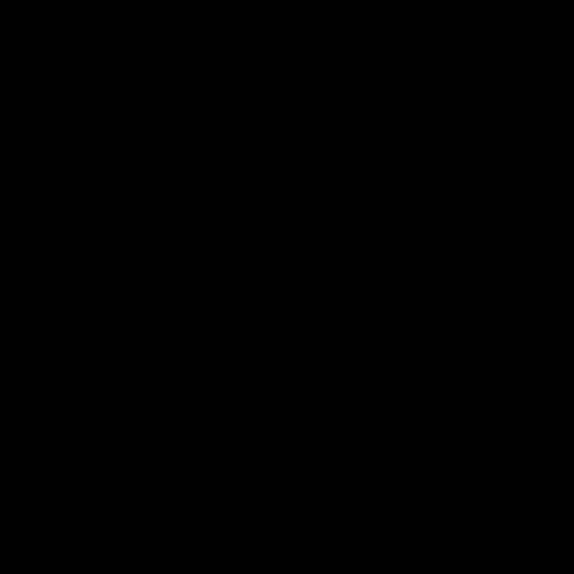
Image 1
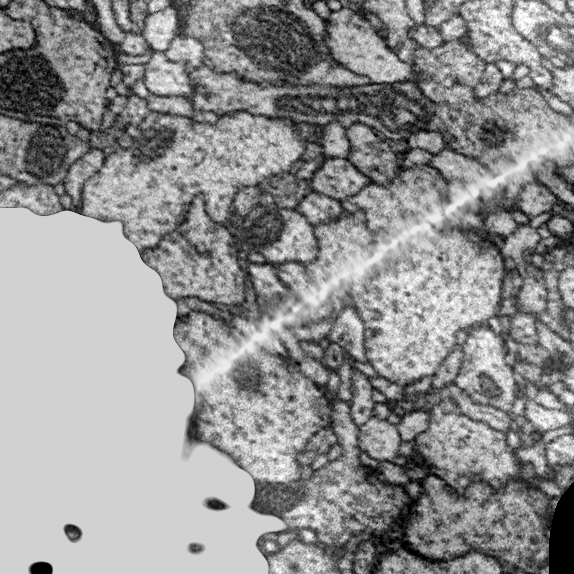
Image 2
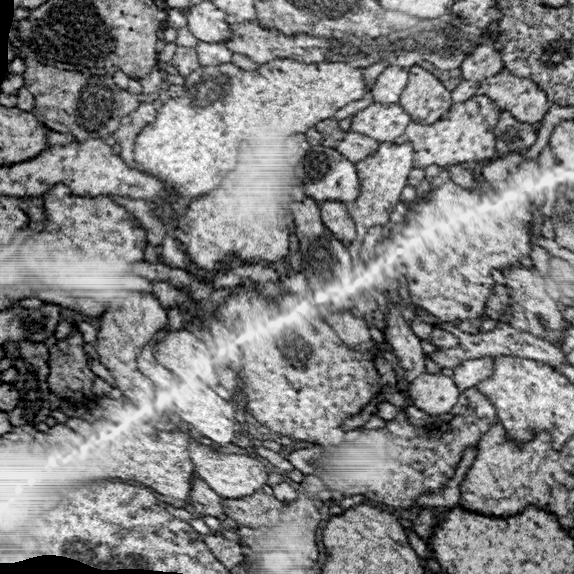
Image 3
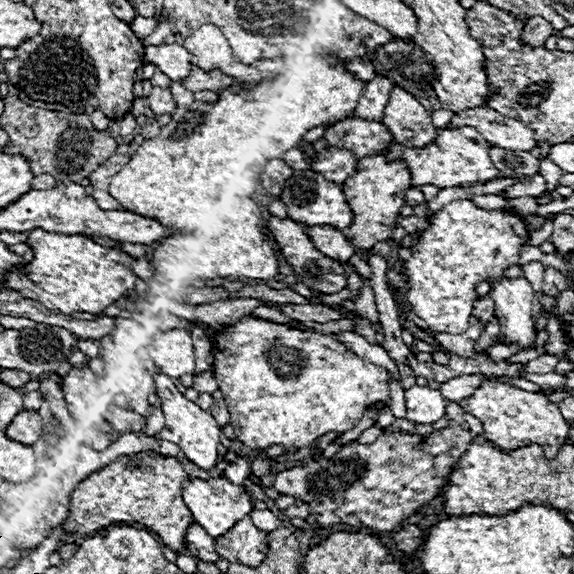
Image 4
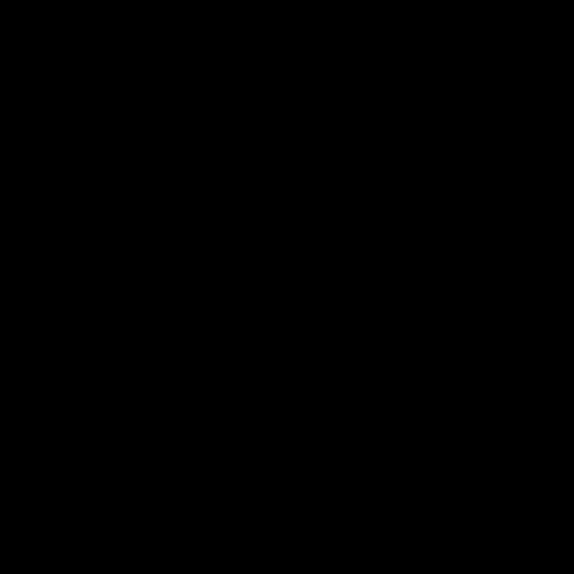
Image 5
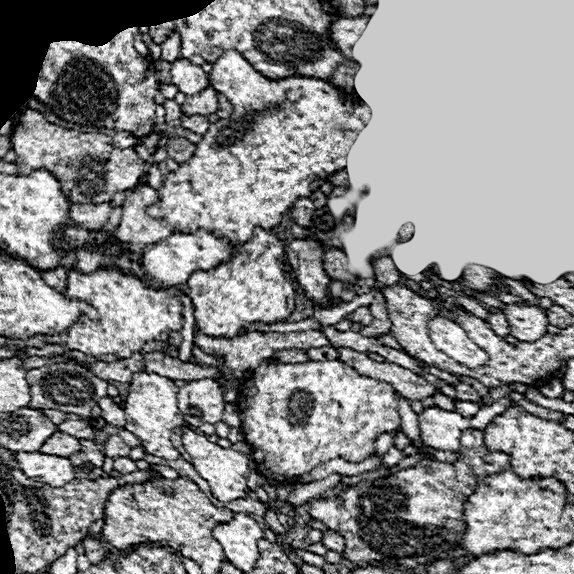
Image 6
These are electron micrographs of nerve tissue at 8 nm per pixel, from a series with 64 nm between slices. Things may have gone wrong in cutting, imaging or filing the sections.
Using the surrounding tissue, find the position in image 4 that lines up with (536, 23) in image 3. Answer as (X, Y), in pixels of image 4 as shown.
(509, 70)

